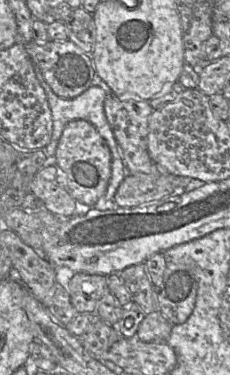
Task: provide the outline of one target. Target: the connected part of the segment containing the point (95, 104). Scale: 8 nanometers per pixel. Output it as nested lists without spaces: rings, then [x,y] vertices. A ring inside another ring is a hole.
[[[34,65],[35,74],[37,77],[37,80],[39,81],[41,87],[44,89],[47,101],[51,110],[52,115],[52,134],[49,143],[43,148],[44,152],[47,156],[44,165],[48,164],[55,164],[55,152],[56,147],[59,142],[59,139],[62,135],[63,129],[67,123],[69,123],[72,120],[76,119],[83,119],[91,123],[99,132],[99,134],[104,138],[104,140],[107,142],[108,147],[110,149],[111,153],[111,178],[108,184],[108,187],[101,196],[98,201],[108,201],[112,198],[114,198],[115,192],[121,183],[121,181],[124,179],[125,176],[125,167],[123,165],[123,160],[119,151],[119,148],[117,146],[117,142],[115,141],[115,137],[113,134],[113,131],[107,121],[105,112],[104,112],[104,101],[106,98],[106,91],[97,86],[92,85],[90,86],[86,91],[84,91],[82,94],[75,98],[70,99],[64,99],[59,96],[57,96],[53,90],[51,89],[50,85],[46,82],[41,70],[38,66]]]

